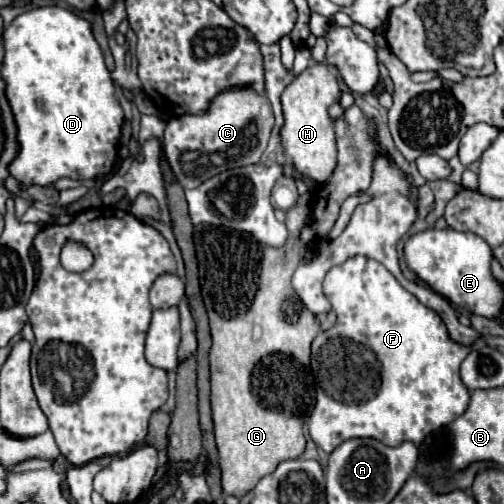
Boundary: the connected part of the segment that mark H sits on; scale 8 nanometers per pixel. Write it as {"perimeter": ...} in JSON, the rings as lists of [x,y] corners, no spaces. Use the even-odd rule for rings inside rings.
{"perimeter":[[[328,64],[308,66],[294,82],[290,82],[282,94],[284,128],[280,132],[286,154],[292,158],[298,172],[314,182],[326,182],[336,168],[336,130],[328,108],[340,100],[342,90],[338,86],[340,76]]]}

